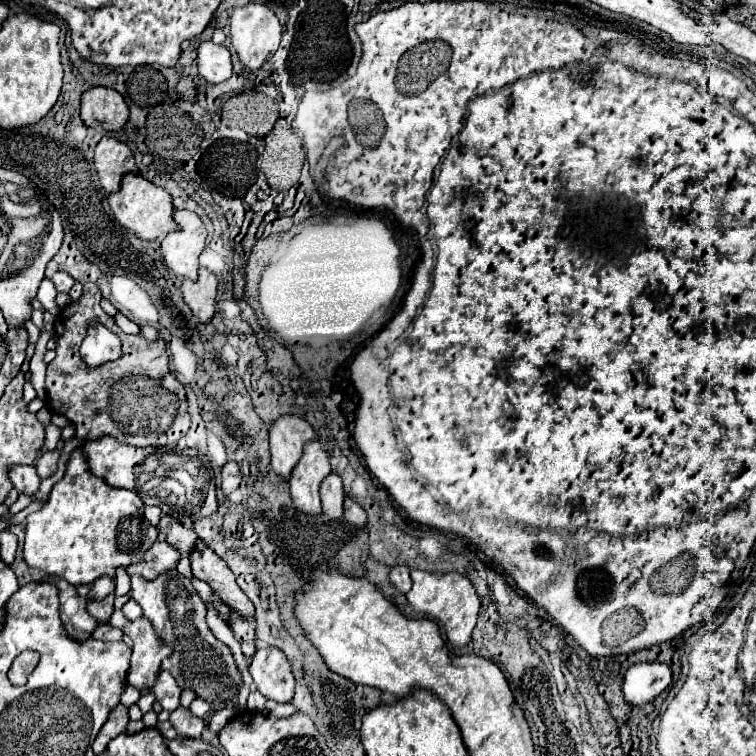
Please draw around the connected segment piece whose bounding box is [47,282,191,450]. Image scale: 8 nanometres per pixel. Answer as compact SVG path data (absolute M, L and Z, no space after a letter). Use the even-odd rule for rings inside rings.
M93 282L83 284L83 294L77 302L71 302L65 306L55 320L55 358L47 366L47 396L49 396L49 406L53 412L63 414L69 422L75 424L75 436L81 440L93 440L97 436L113 436L121 444L129 446L165 446L169 450L175 448L177 440L187 434L189 430L189 414L187 414L187 398L185 398L185 388L183 384L169 372L167 366L167 352L165 352L165 340L159 336L155 342L145 340L143 336L133 336L125 334L117 328L113 318L105 314L99 306L101 302L101 292ZM91 320L99 320L105 328L115 332L123 344L123 354L121 358L113 360L111 364L101 364L101 366L87 366L81 356L79 356L79 346L87 336L87 328Z

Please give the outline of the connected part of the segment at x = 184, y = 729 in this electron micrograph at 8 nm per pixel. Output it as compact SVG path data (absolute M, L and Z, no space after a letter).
M179 706L177 710L173 710L169 720L171 720L173 728L177 730L177 734L181 734L181 736L185 736L185 738L199 738L205 728L203 720L197 718L197 716L193 716L193 714L191 714L187 708L183 708L183 706Z

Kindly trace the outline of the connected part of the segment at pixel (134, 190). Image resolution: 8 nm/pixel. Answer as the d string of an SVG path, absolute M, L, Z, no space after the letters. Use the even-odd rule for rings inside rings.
M125 174L121 180L121 188L117 192L109 194L109 206L111 206L115 220L123 228L137 234L141 240L157 240L169 232L177 230L177 222L173 220L171 202L173 202L171 196L163 188L151 184L149 180L145 180L139 174Z

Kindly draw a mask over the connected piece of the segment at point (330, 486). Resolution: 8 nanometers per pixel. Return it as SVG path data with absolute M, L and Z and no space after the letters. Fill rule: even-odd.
M333 472L321 484L321 502L323 502L323 514L329 520L341 520L343 518L345 492L341 486L341 478Z

